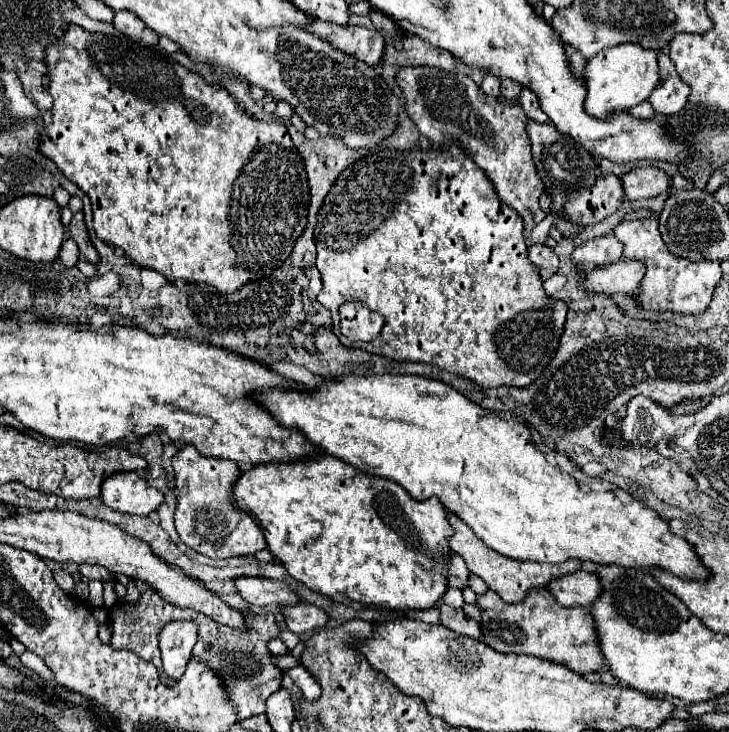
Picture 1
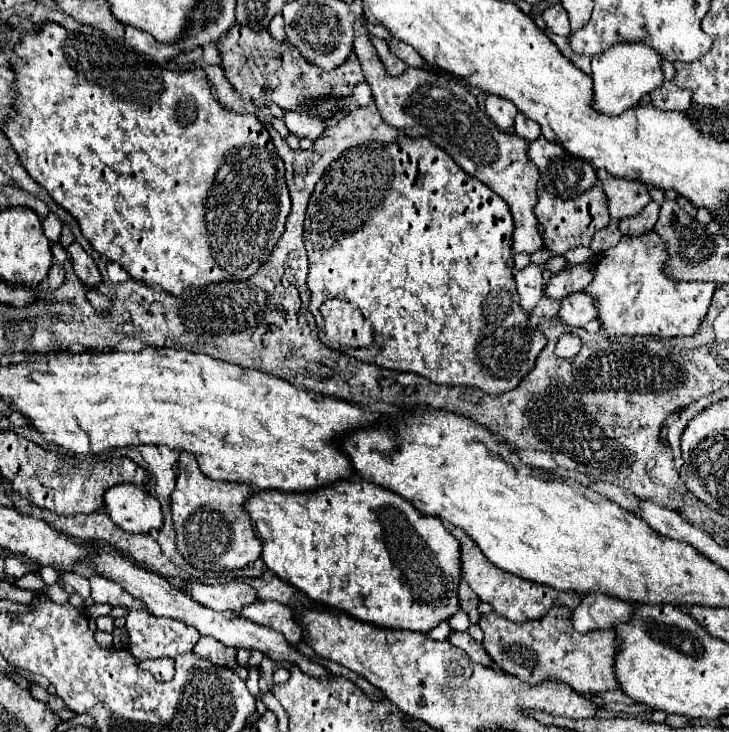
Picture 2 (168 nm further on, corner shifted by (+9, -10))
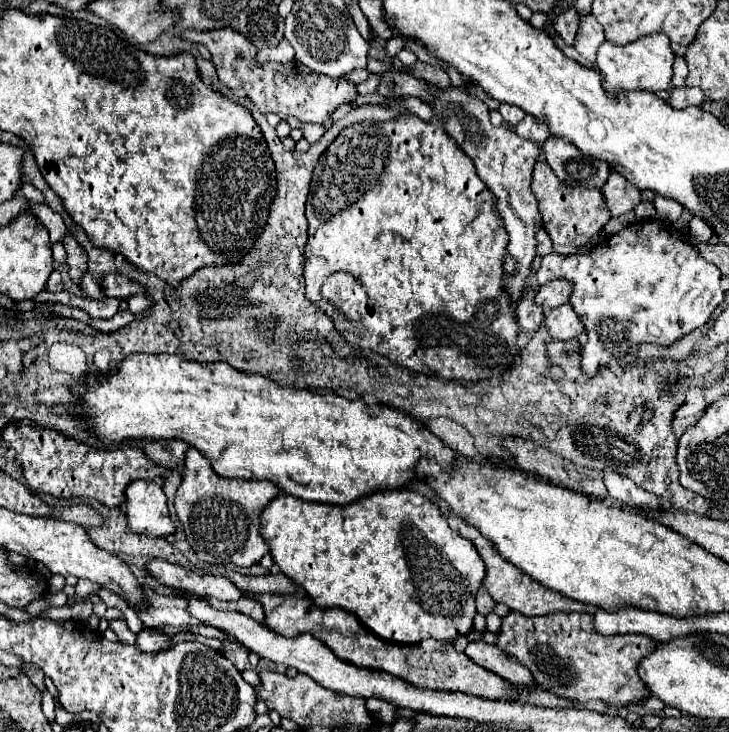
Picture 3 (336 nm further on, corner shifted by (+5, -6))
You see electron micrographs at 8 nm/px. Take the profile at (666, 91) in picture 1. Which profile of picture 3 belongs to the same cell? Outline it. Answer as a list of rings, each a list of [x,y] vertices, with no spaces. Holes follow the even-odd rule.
[[[681,87],[681,89],[671,89],[669,105],[675,109],[685,109],[691,105],[701,105],[703,101],[705,101],[705,95],[699,87]]]

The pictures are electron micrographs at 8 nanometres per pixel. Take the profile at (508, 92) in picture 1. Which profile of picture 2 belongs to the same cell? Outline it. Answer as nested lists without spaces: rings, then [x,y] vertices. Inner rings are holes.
[[[487,95],[485,112],[499,129],[511,129],[517,115],[517,107],[509,99],[501,99],[499,95]]]

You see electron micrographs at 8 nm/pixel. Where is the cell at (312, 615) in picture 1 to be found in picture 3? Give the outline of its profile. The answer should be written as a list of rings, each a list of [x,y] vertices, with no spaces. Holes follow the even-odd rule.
[[[241,597],[241,599],[237,599],[237,601],[217,601],[217,599],[205,599],[211,607],[217,607],[217,609],[221,609],[221,611],[241,611],[241,613],[245,613],[245,615],[249,615],[249,617],[253,617],[255,621],[263,621],[263,607],[261,607],[261,603],[259,601],[255,601],[255,599],[251,599],[251,597]]]

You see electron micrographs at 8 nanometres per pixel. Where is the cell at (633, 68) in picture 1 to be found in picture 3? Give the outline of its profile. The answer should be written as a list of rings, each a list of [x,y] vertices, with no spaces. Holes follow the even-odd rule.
[[[653,33],[627,45],[605,41],[597,53],[597,69],[605,75],[605,89],[609,95],[617,95],[619,89],[645,89],[653,93],[669,89],[673,77],[673,61],[675,55],[665,33]]]

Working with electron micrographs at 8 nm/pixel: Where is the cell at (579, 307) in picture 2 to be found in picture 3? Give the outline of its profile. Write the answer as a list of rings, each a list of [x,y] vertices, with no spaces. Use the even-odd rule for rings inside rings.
[[[569,303],[555,307],[553,311],[547,311],[545,315],[545,327],[553,339],[559,341],[569,341],[583,333],[583,323],[575,315],[573,307]]]

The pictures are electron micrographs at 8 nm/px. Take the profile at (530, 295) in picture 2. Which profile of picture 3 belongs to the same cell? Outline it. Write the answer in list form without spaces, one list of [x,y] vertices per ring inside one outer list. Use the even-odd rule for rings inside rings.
[[[527,285],[523,299],[519,301],[519,305],[515,309],[515,313],[517,313],[515,315],[517,317],[517,325],[519,325],[519,329],[523,333],[537,331],[541,327],[541,323],[543,323],[543,317],[545,317],[543,309],[533,303],[533,297],[535,297],[535,289],[531,285]]]

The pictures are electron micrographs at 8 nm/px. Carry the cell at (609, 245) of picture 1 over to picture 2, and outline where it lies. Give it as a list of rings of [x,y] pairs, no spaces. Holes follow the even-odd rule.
[[[585,261],[579,265],[569,265],[565,271],[559,271],[545,285],[545,293],[551,299],[565,299],[575,291],[583,291],[587,283],[593,279],[593,261]]]

